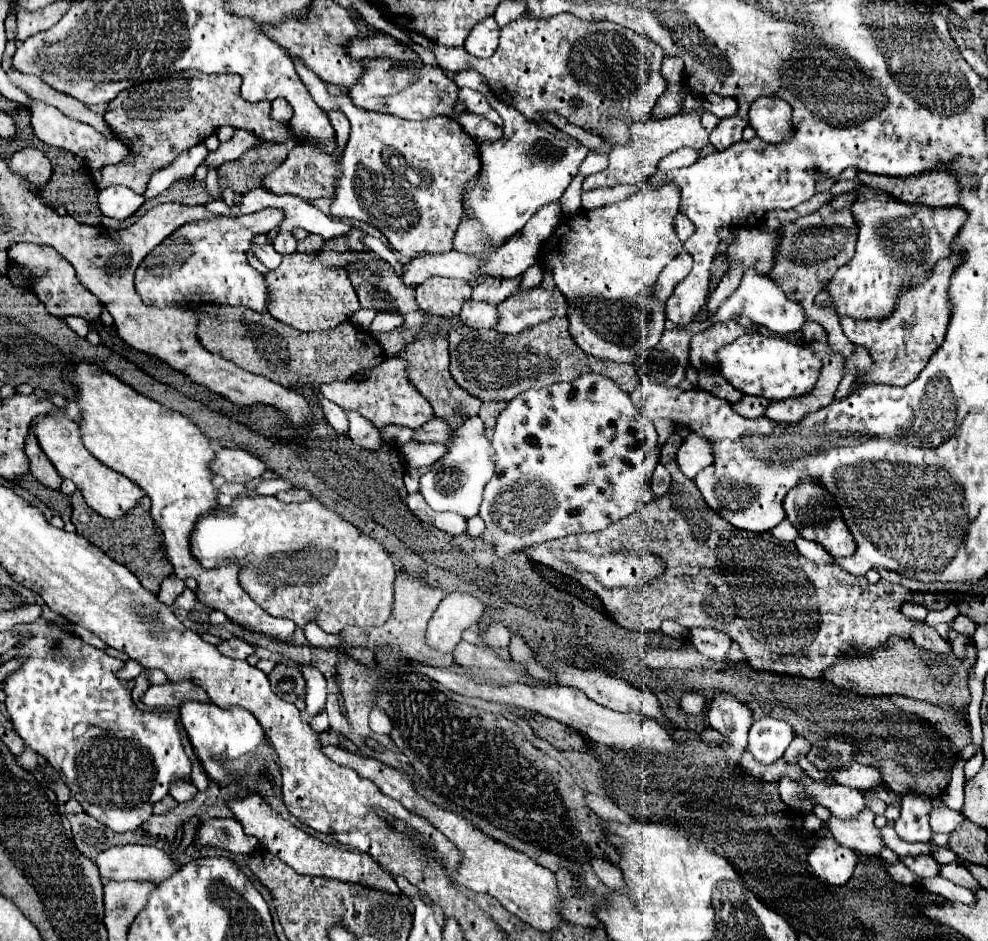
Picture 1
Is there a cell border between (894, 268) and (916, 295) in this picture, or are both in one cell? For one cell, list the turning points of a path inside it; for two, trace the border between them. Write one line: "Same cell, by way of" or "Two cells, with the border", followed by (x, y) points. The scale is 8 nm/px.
Two cells, with the border (892, 309), (895, 306), (897, 297), (910, 282), (922, 283), (930, 277), (930, 272), (932, 271)

